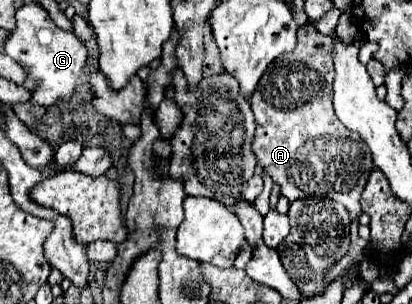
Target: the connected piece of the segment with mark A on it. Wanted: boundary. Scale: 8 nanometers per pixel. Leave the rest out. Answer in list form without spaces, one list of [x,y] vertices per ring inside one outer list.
[[[305,24],[299,28],[295,50],[271,62],[271,66],[265,70],[251,98],[251,108],[255,114],[253,152],[257,156],[259,166],[273,178],[275,184],[281,186],[281,194],[289,202],[297,198],[307,198],[307,196],[327,196],[335,202],[341,202],[347,208],[351,220],[359,220],[359,216],[363,214],[359,206],[359,198],[373,170],[371,152],[367,150],[367,144],[359,138],[359,134],[339,124],[331,104],[331,96],[333,96],[331,84],[333,84],[331,36],[321,34],[313,24]]]

